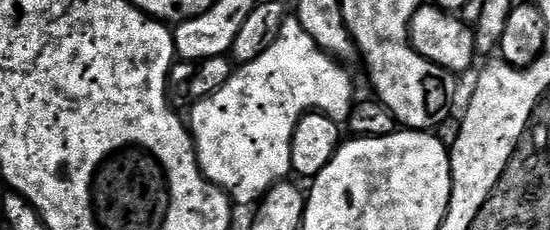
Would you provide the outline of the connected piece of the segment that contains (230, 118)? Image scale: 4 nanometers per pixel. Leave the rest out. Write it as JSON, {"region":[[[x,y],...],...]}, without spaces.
{"region":[[[288,16],[277,32],[277,40],[257,56],[257,60],[244,62],[232,73],[230,83],[213,96],[194,103],[190,107],[189,129],[195,140],[197,164],[203,169],[203,176],[212,187],[224,190],[228,199],[239,206],[254,207],[272,186],[284,181],[292,173],[291,145],[293,132],[306,114],[318,112],[329,116],[335,122],[346,123],[351,108],[357,101],[355,86],[346,65],[338,58],[332,58],[301,28],[299,19]]]}

